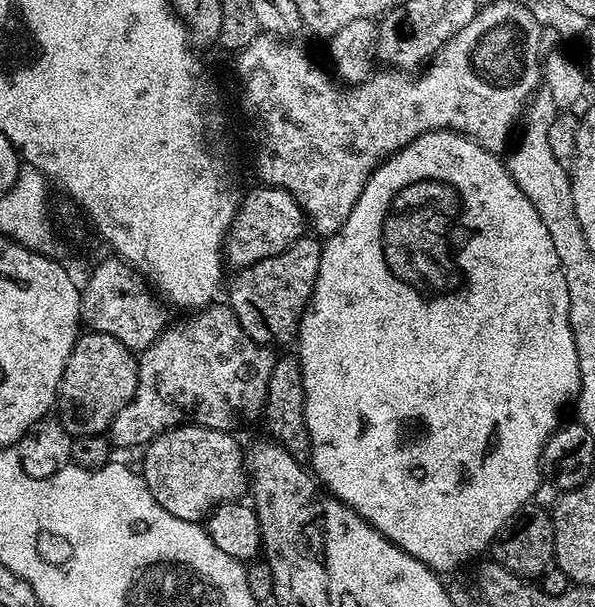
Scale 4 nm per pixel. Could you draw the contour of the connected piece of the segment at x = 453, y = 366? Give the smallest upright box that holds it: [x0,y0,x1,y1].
[297,130,579,576]

